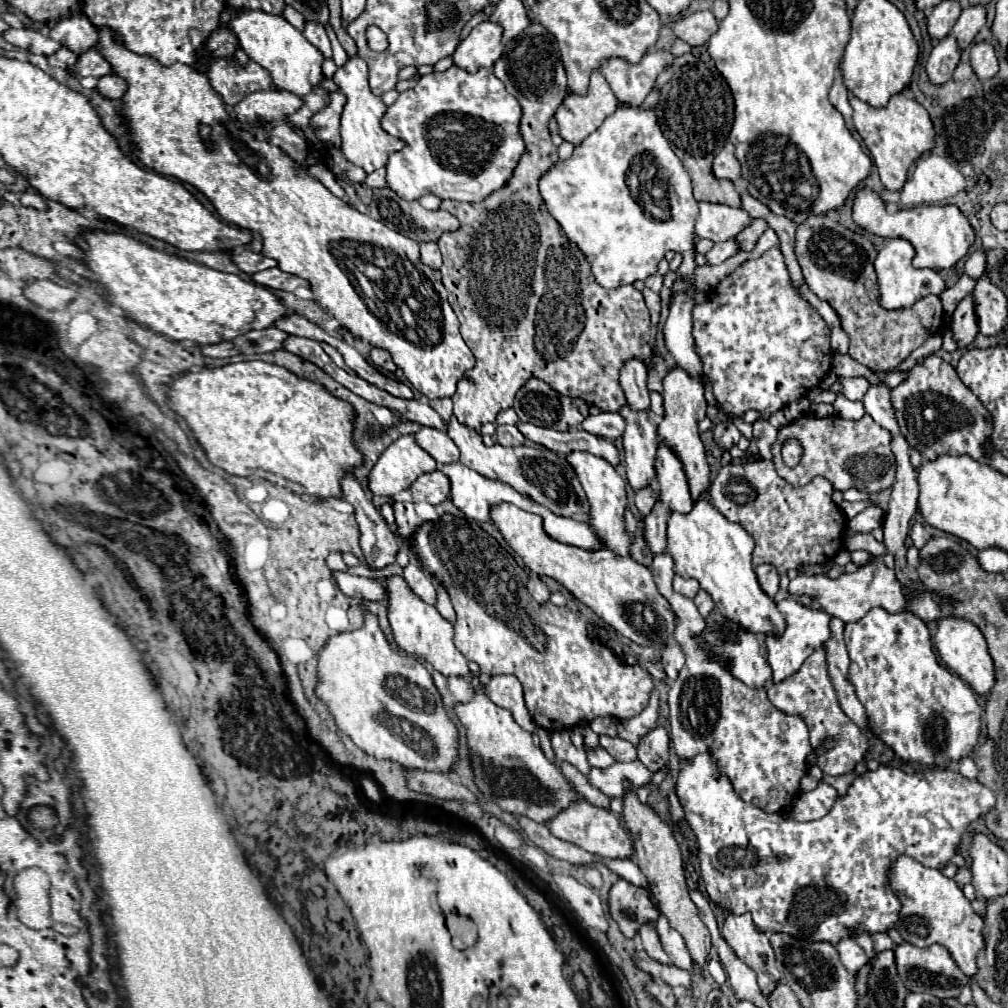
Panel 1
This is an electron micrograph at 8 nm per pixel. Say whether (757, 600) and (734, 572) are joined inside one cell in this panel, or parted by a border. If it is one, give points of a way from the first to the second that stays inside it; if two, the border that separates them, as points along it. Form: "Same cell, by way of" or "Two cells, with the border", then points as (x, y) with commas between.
Same cell, by way of (753, 589)

